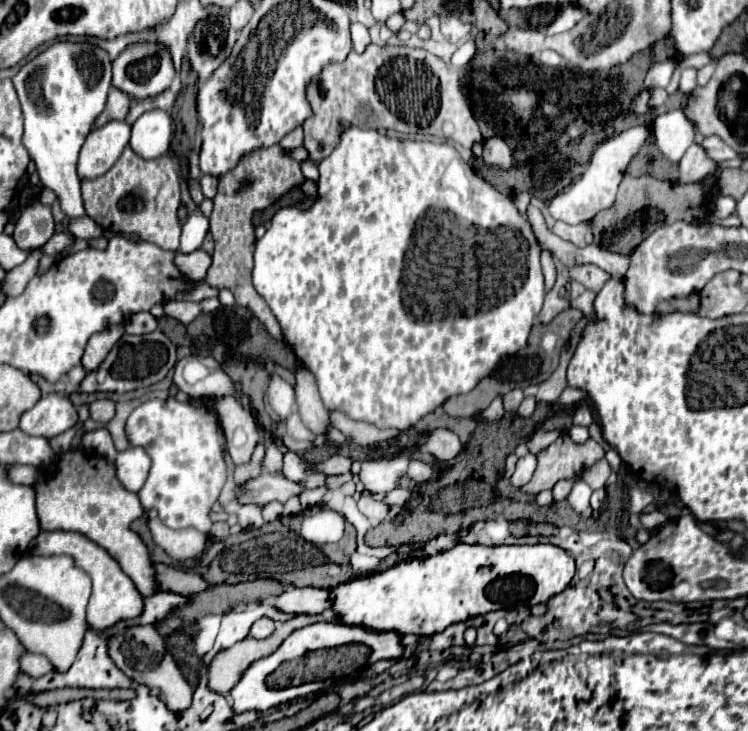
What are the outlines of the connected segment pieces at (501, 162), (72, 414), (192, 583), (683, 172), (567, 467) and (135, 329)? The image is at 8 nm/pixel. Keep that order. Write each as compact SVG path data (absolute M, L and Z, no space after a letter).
M488 138L484 144L482 160L490 166L498 166L502 170L508 170L512 166L512 152L502 138Z
M48 394L26 410L20 418L20 430L28 436L54 438L78 422L78 414L64 394Z
M156 564L154 566L154 582L158 586L158 590L166 590L166 592L174 592L174 594L196 594L196 590L204 590L204 586L208 586L200 574L194 572L184 572L166 564Z
M692 144L684 158L680 160L680 178L678 184L696 184L702 182L708 172L716 168L716 162L708 158L702 146Z
M560 434L546 450L537 454L537 468L521 491L535 494L552 490L562 478L582 474L586 466L592 466L600 458L604 458L604 450L592 438L588 438L584 444L576 444L568 434Z
M150 312L134 314L134 316L126 322L126 326L124 326L124 330L126 330L128 334L150 334L150 332L154 332L156 328L158 328L158 320L156 320Z

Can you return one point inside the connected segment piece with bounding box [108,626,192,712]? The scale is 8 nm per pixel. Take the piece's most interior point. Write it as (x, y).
(140, 653)

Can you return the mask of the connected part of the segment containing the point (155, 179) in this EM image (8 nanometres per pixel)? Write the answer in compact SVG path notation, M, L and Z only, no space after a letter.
M126 146L122 156L104 176L82 180L82 198L88 216L104 230L112 230L116 234L138 234L140 240L152 242L162 250L178 250L181 235L178 222L180 180L174 160L168 154L144 160Z

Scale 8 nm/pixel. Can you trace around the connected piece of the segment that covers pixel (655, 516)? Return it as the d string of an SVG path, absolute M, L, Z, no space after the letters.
M654 510L654 512L642 512L640 516L640 522L642 522L642 528L646 528L646 530L654 530L656 526L660 526L660 524L664 524L668 518L662 514L662 512L658 512L658 510Z

